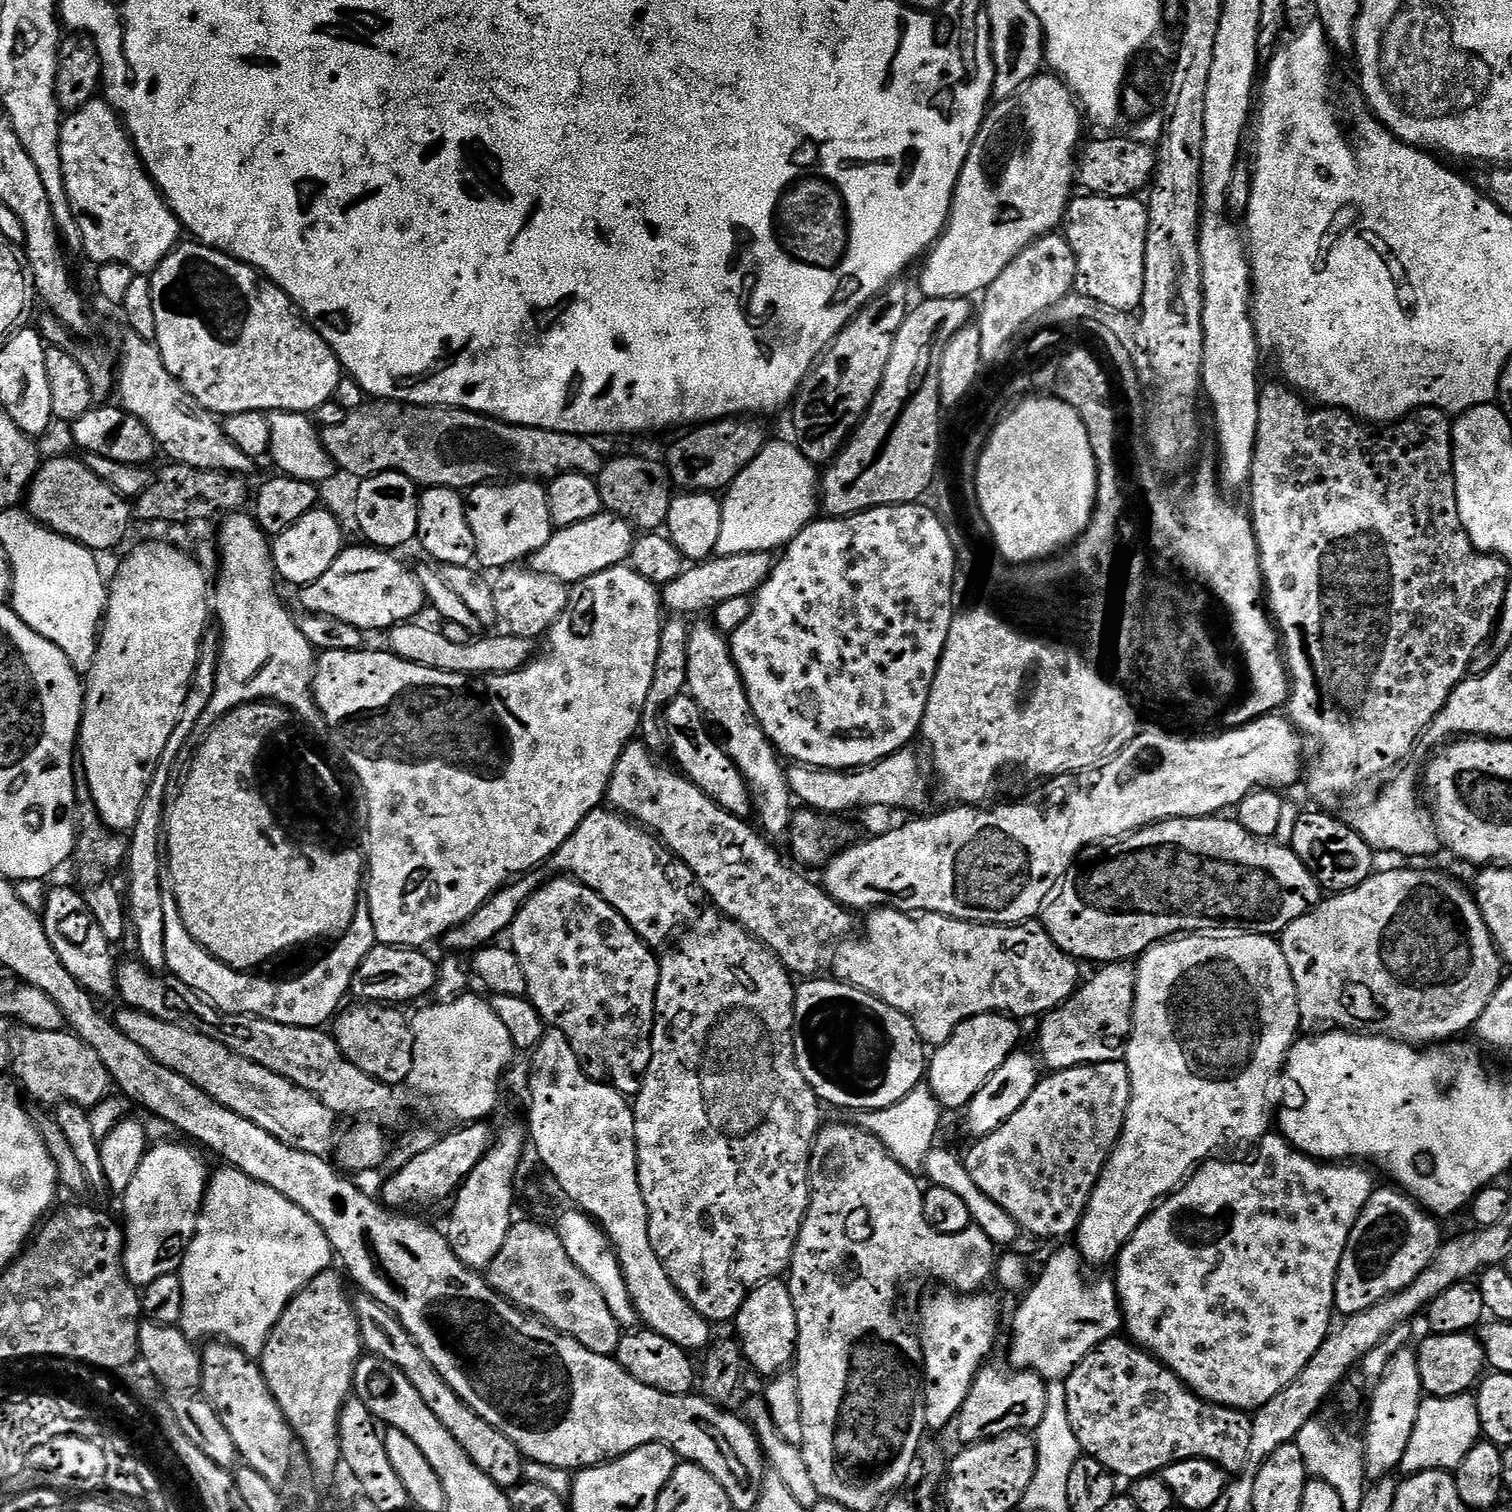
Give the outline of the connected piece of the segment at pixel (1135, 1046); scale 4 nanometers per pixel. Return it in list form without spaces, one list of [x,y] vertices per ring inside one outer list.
[[[1181,934],[1159,944],[1153,944],[1138,960],[1136,1006],[1133,1015],[1132,1034],[1128,1037],[1126,1057],[1132,1083],[1132,1101],[1128,1107],[1120,1141],[1116,1143],[1112,1157],[1106,1162],[1100,1180],[1094,1186],[1094,1194],[1090,1198],[1088,1209],[1085,1210],[1084,1217],[1080,1219],[1080,1227],[1074,1233],[1074,1244],[1080,1250],[1080,1259],[1088,1266],[1108,1263],[1111,1265],[1119,1257],[1126,1242],[1130,1242],[1138,1226],[1142,1226],[1144,1219],[1154,1211],[1156,1205],[1172,1195],[1205,1160],[1219,1153],[1216,1151],[1227,1140],[1259,1142],[1269,1135],[1271,1128],[1268,1127],[1271,1124],[1273,1127],[1274,1112],[1272,1116],[1272,1100],[1268,1095],[1272,1092],[1272,1083],[1275,1082],[1276,1075],[1279,1072],[1281,1075],[1285,1071],[1288,1052],[1302,1032],[1300,999],[1290,972],[1290,962],[1286,960],[1286,954],[1276,936],[1259,934]]]

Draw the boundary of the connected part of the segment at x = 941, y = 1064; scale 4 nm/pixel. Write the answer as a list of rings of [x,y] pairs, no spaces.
[[[987,1012],[981,1016],[975,1016],[962,1022],[962,1026],[958,1026],[958,1030],[954,1030],[954,1034],[947,1042],[939,1045],[933,1051],[936,1052],[933,1056],[931,1053],[930,1063],[926,1068],[926,1082],[945,1109],[967,1109],[974,1094],[978,1094],[978,1090],[982,1090],[982,1086],[986,1086],[986,1078],[990,1078],[990,1074],[994,1074],[994,1070],[998,1070],[998,1066],[1002,1066],[1002,1062],[1006,1062],[1006,1058],[1010,1058],[1010,1054],[1017,1051],[1019,1044],[1016,1043],[1020,1040],[1020,1028],[1016,1024],[1019,1023],[1007,1014]]]

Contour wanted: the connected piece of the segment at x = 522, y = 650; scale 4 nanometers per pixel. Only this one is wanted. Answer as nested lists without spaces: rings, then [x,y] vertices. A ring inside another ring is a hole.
[[[421,622],[398,624],[387,633],[387,647],[400,656],[415,664],[427,668],[437,668],[443,672],[453,672],[463,676],[479,676],[481,674],[499,674],[501,672],[517,672],[519,668],[526,668],[532,663],[534,653],[533,641],[505,634],[505,636],[484,636],[481,640],[469,639],[467,644],[454,642],[447,631],[427,628]]]

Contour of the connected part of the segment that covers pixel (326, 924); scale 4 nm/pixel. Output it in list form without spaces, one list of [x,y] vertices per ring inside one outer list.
[[[248,701],[247,704],[240,704],[232,708],[219,720],[215,727],[211,728],[208,735],[199,741],[196,757],[192,760],[192,769],[188,772],[188,777],[184,780],[184,789],[180,792],[180,797],[175,797],[170,811],[166,816],[166,872],[170,877],[170,892],[174,897],[176,905],[182,914],[184,925],[194,939],[199,942],[204,949],[214,958],[218,958],[223,964],[228,964],[232,968],[241,970],[256,970],[259,964],[268,964],[276,958],[272,952],[279,948],[284,948],[287,944],[295,944],[297,940],[306,940],[308,937],[321,936],[321,932],[341,932],[348,931],[352,925],[352,919],[356,913],[356,907],[362,900],[362,885],[366,880],[366,858],[345,853],[341,856],[334,856],[330,852],[316,852],[316,848],[308,848],[308,852],[300,852],[300,848],[292,848],[280,832],[276,832],[276,824],[272,824],[272,817],[268,816],[268,810],[261,803],[259,796],[251,793],[252,772],[256,772],[256,756],[260,756],[260,746],[272,728],[280,727],[282,714],[285,708],[283,705],[273,701]]]

